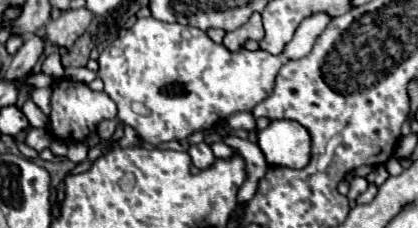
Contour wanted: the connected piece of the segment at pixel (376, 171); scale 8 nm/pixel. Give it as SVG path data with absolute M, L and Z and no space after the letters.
M377 166L377 168L373 168L373 172L371 172L371 174L367 174L365 178L367 178L371 184L381 186L381 184L389 178L389 172L387 172L387 168L385 168L385 166Z

